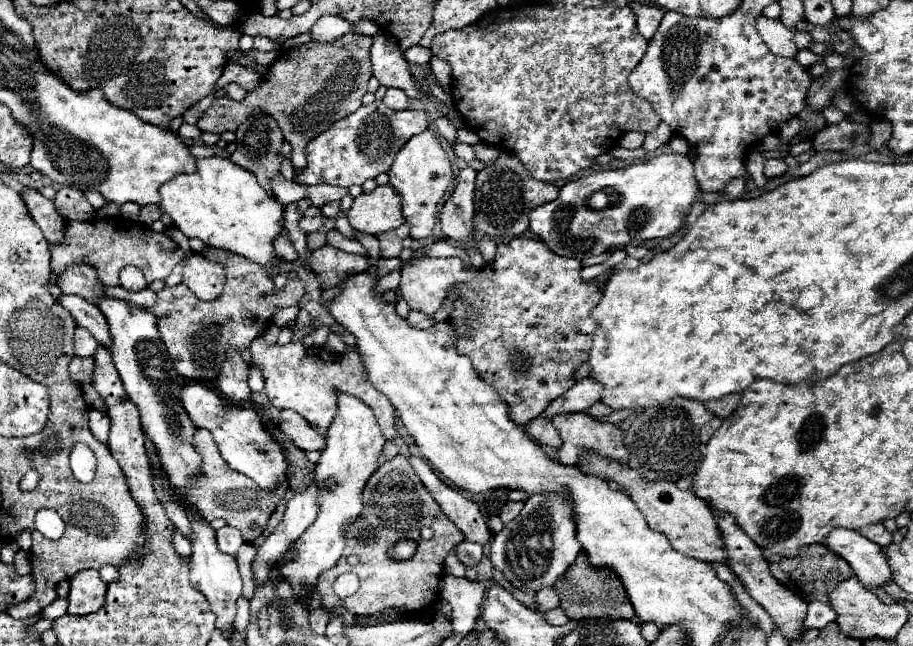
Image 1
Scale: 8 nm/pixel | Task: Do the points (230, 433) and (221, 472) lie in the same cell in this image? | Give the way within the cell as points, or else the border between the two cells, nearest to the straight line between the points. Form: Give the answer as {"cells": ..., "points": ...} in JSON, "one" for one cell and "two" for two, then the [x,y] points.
{"cells":"two","points":[[197,429],[206,429],[213,434],[218,450],[230,468],[245,474],[248,478],[254,480],[258,486],[273,490]]}

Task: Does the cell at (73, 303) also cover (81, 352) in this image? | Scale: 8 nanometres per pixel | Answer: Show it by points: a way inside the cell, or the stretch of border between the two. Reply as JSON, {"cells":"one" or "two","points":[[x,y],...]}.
{"cells":"two","points":[[77,326],[81,326],[82,328],[88,329],[92,333],[92,336],[94,336],[94,338],[96,338],[96,340],[99,342],[99,345]]}

